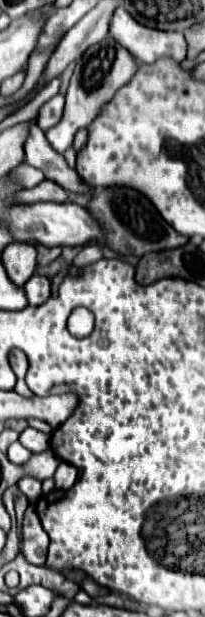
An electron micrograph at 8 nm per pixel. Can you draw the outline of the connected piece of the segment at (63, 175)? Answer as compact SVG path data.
M32 125L28 129L28 137L24 143L24 153L26 153L26 163L32 167L38 167L46 179L56 181L64 189L70 189L74 193L86 191L86 185L78 177L74 169L70 169L64 161L62 155L58 155L46 141L44 131L38 125Z

